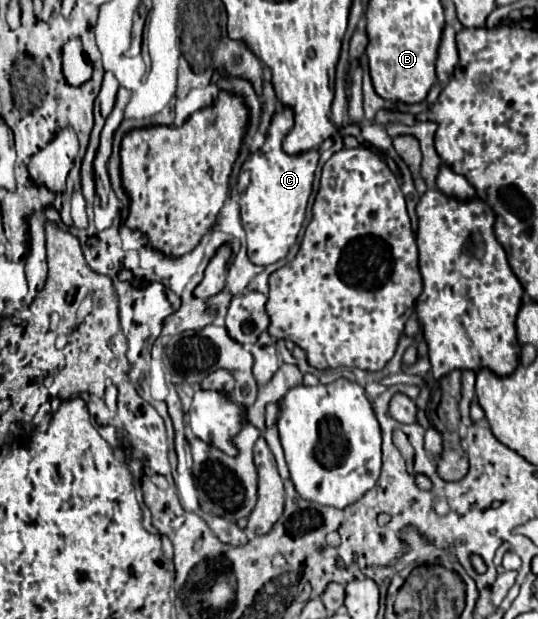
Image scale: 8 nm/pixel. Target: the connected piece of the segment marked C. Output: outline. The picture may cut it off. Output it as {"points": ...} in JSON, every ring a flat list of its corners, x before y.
{"points":[[280,106,272,116,264,144,242,164,238,176,240,216,248,238,248,258,258,266,268,266,286,258,290,246,296,242,296,236,302,228,306,204,312,192,318,152,310,150,290,156,282,150,284,132,290,130,292,124,292,108]]}

